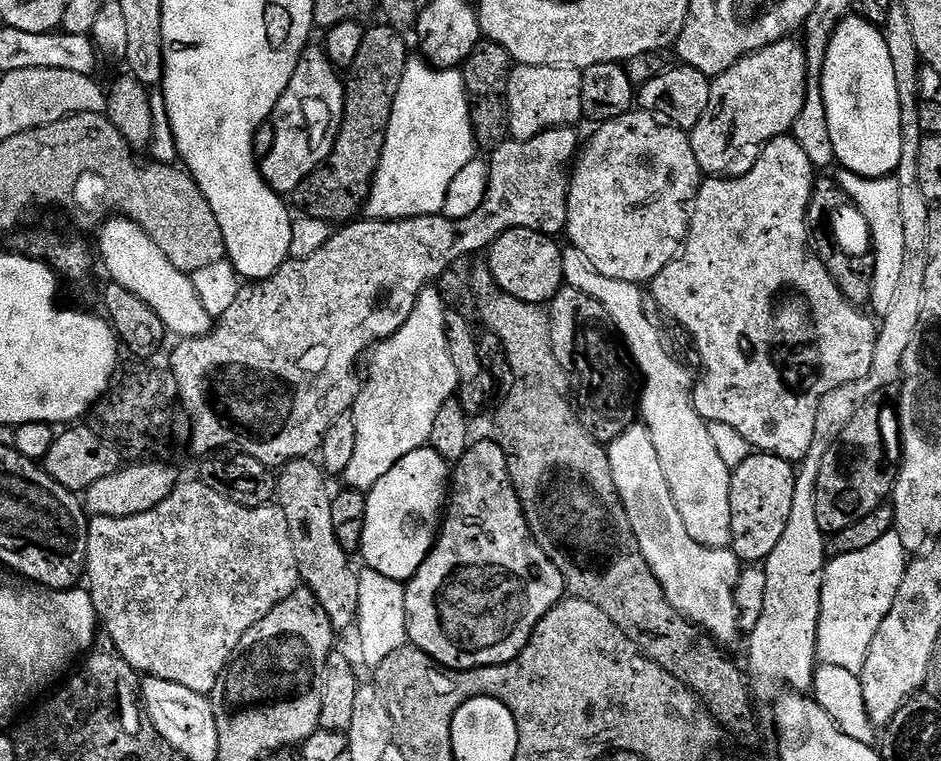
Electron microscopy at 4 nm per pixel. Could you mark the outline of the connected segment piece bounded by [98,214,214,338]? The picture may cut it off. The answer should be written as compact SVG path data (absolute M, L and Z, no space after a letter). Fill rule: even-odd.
M123 214L117 215L115 218L109 218L100 225L98 235L100 235L100 252L98 248L98 256L99 259L100 256L104 259L104 268L112 275L110 277L111 283L120 284L126 290L130 290L130 294L138 294L138 298L142 298L142 302L146 302L146 306L150 306L150 310L154 310L154 314L158 314L158 318L162 318L165 329L171 335L173 332L176 338L191 338L206 336L212 331L214 318L210 314L206 314L206 310L192 285L191 275L179 272L165 258L162 250L158 250L158 246L154 246L154 242L134 221L129 220Z

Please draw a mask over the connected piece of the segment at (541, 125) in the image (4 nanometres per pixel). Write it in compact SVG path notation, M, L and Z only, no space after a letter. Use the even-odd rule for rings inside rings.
M542 66L513 67L512 77L508 79L506 97L506 123L513 140L529 140L552 128L566 128L575 125L584 115L582 110L582 72L578 68L543 68Z

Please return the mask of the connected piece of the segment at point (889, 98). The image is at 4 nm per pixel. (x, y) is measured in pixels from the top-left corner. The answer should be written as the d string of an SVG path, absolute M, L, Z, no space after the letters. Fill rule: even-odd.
M849 14L838 27L826 50L826 62L822 70L822 98L826 106L826 122L830 142L834 142L836 164L843 171L866 178L891 176L898 162L902 162L902 106L898 102L898 81L894 78L894 65L886 38L877 25L861 16Z

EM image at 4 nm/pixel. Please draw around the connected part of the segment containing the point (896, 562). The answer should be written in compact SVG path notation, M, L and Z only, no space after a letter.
M895 530L886 534L874 546L866 550L854 550L854 554L832 556L824 565L820 621L816 630L816 658L820 664L842 666L859 674L866 662L870 642L882 626L882 618L890 614L898 586L906 574L910 553L902 546Z

